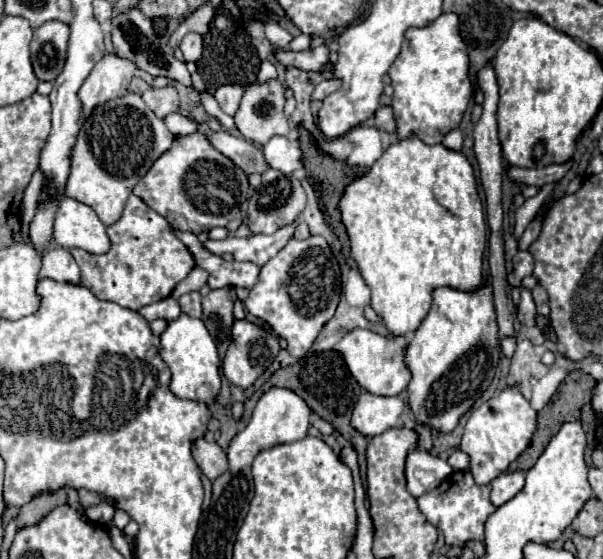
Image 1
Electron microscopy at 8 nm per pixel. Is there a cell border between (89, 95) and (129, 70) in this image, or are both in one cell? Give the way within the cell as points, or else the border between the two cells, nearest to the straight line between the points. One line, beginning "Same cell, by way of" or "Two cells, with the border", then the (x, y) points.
Same cell, by way of (97, 80)

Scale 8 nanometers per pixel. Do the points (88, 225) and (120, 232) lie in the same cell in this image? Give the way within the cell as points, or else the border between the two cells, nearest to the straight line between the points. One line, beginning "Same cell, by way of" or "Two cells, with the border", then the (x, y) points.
Two cells, with the border (68, 249), (78, 247), (92, 254), (105, 254), (111, 246), (107, 235), (107, 227)

